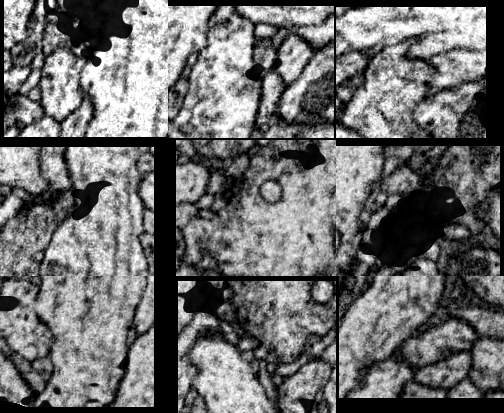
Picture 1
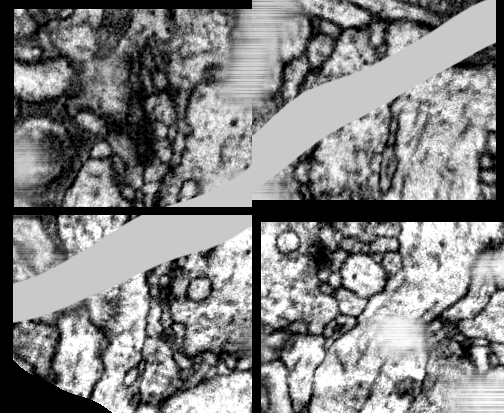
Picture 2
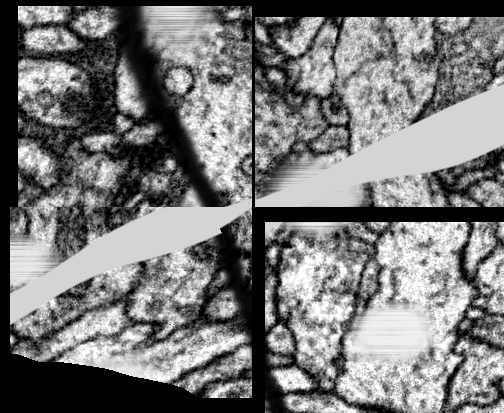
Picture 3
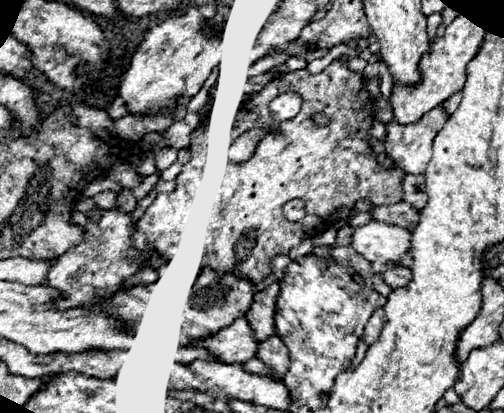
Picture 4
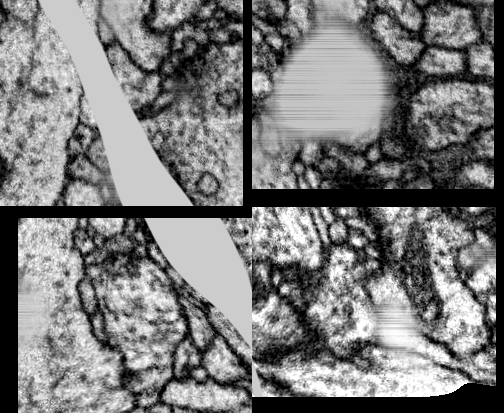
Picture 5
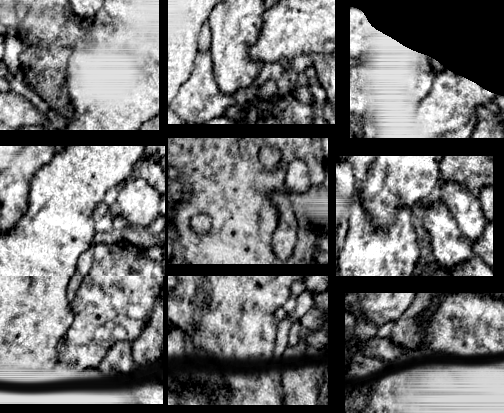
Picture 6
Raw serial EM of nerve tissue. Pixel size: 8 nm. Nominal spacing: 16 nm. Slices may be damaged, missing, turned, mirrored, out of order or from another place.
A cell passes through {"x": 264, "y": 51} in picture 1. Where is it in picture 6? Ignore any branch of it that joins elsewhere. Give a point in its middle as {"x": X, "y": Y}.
{"x": 118, "y": 358}

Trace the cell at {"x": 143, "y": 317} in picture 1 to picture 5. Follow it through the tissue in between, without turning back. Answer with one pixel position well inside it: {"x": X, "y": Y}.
{"x": 131, "y": 91}

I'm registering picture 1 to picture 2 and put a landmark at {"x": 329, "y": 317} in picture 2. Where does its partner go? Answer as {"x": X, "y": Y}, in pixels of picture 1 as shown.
{"x": 189, "y": 238}

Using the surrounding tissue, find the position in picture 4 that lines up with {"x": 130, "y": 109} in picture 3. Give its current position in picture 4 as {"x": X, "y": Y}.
{"x": 132, "y": 97}

